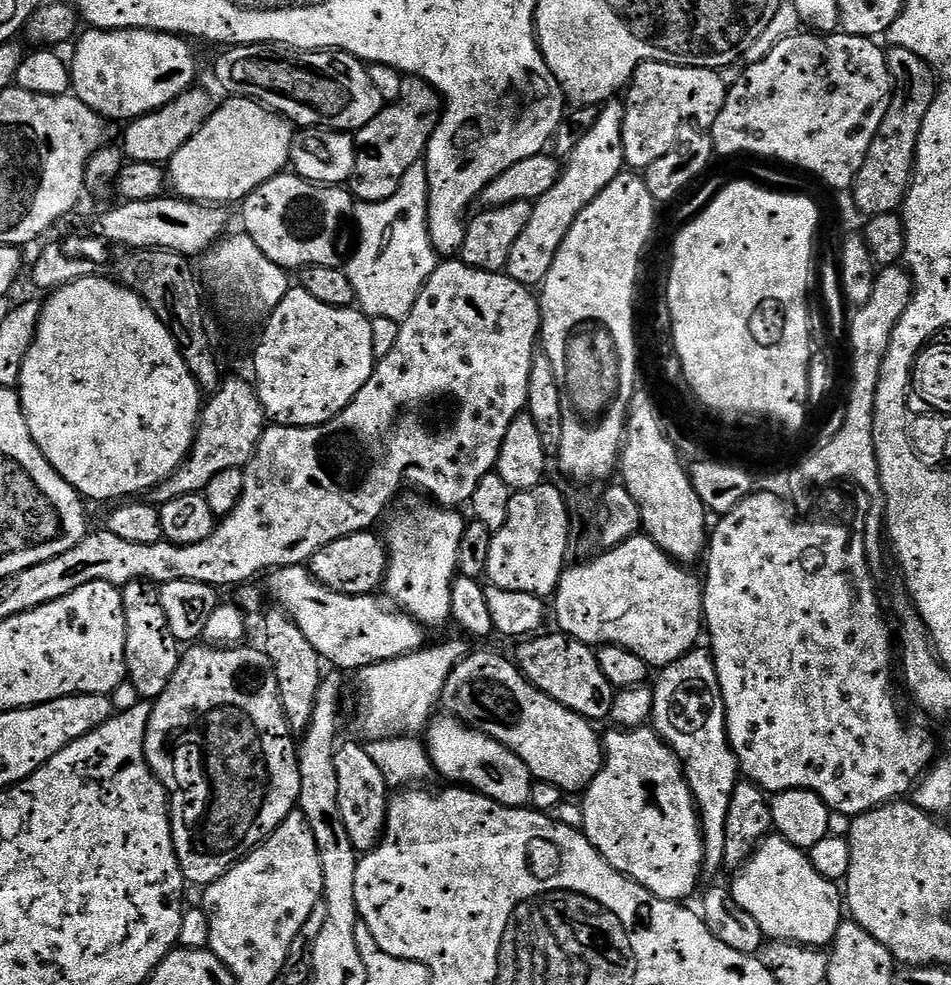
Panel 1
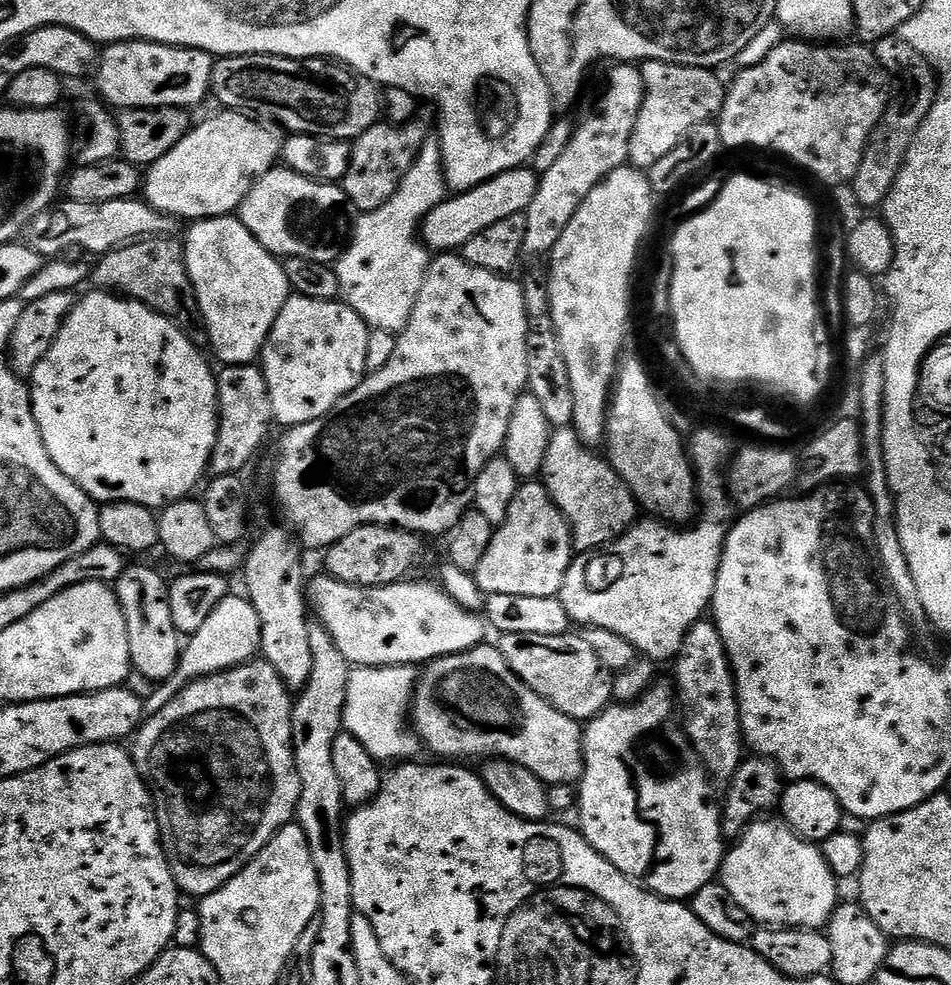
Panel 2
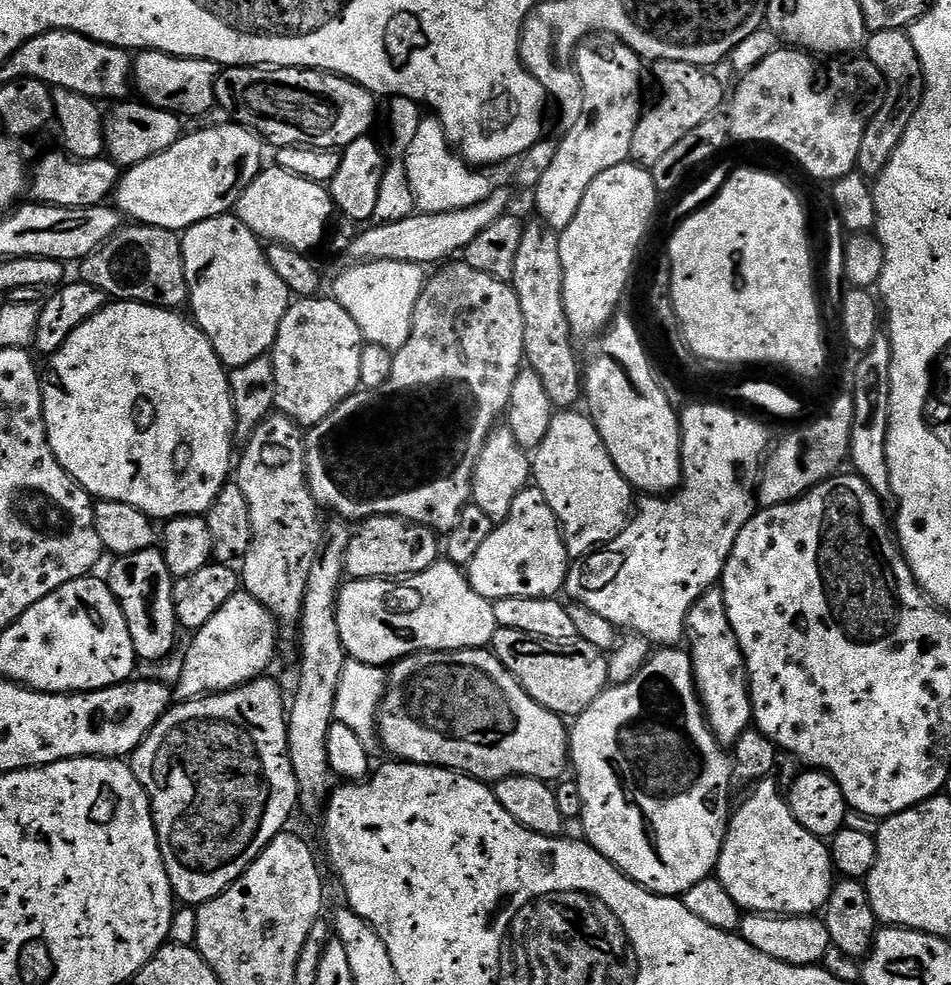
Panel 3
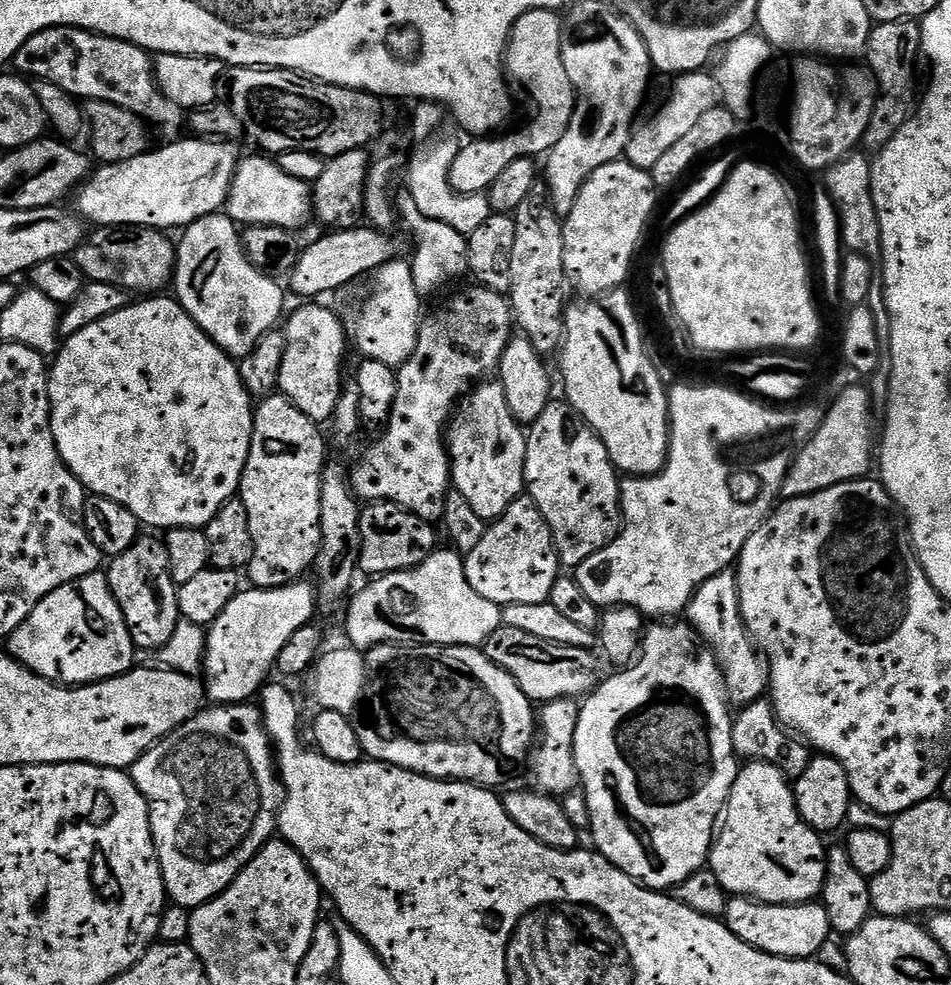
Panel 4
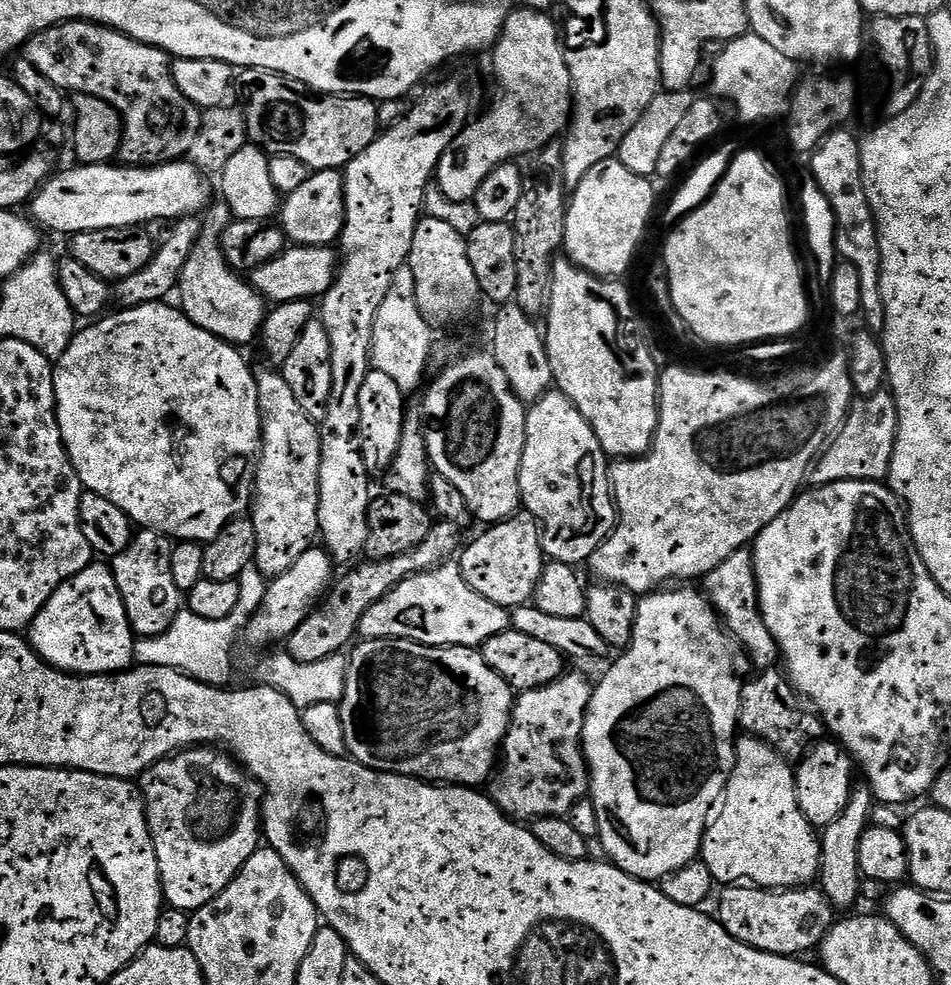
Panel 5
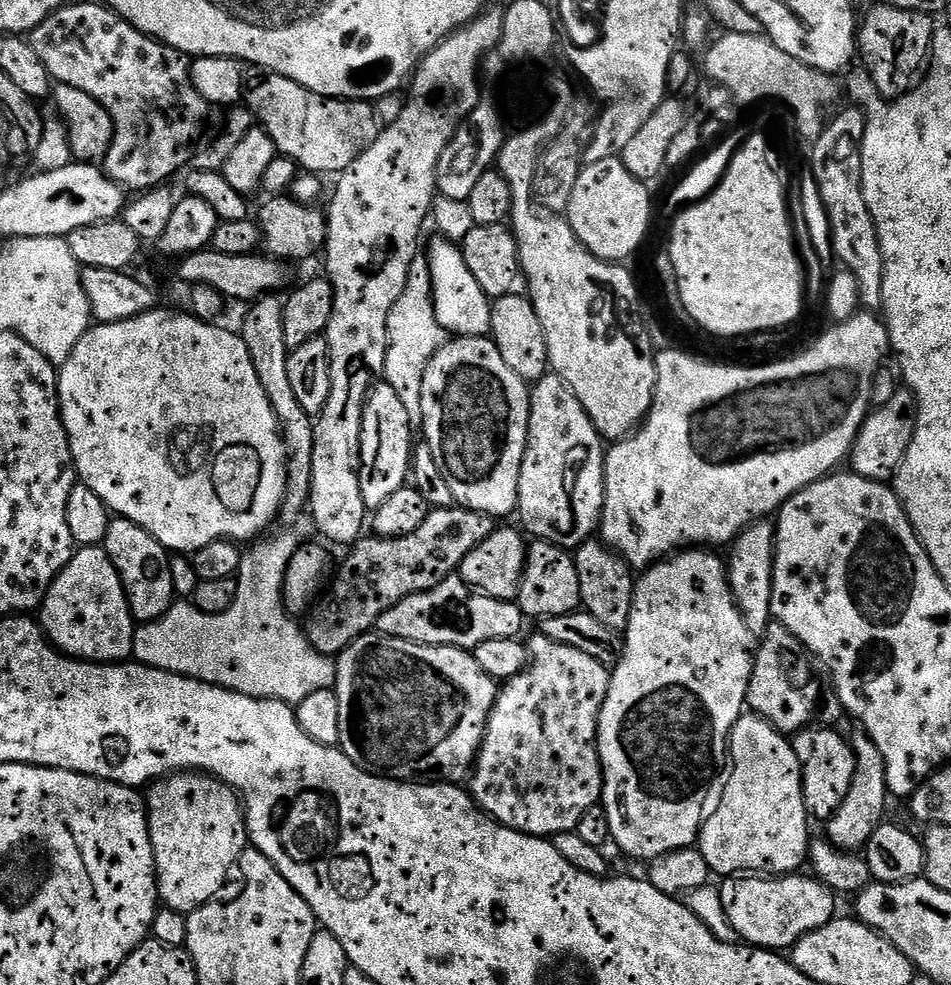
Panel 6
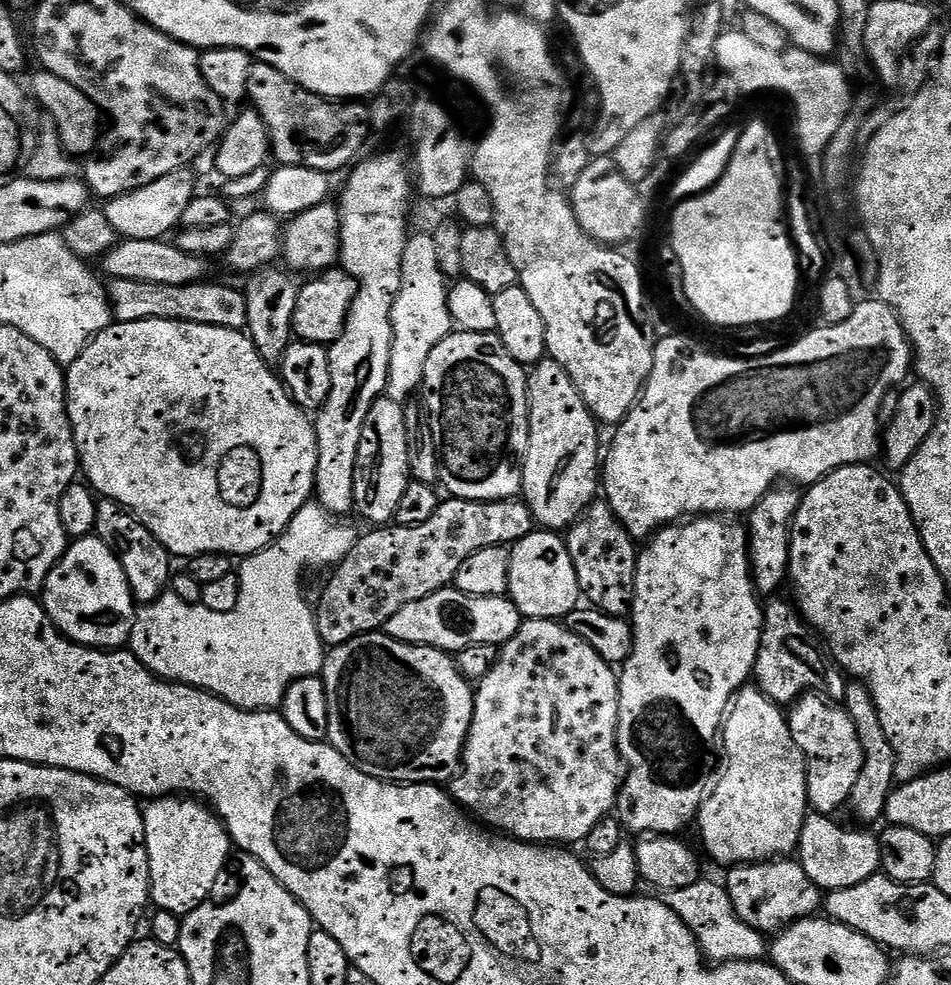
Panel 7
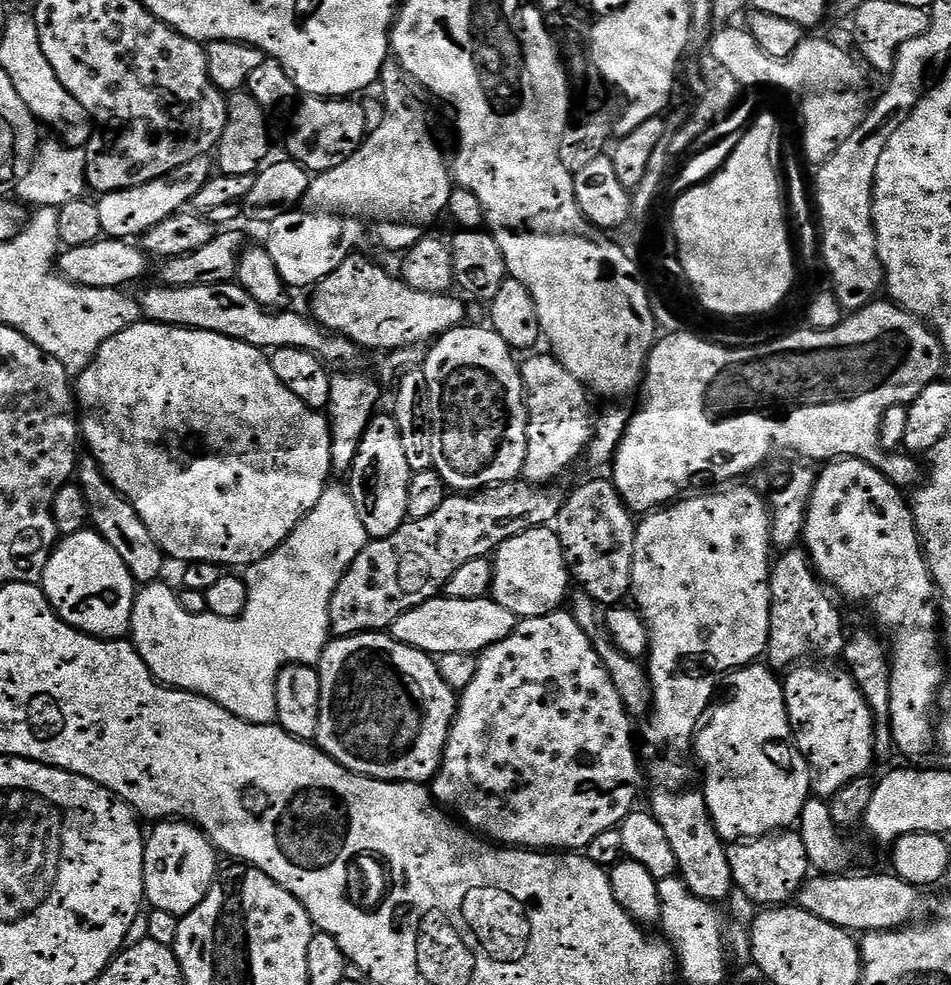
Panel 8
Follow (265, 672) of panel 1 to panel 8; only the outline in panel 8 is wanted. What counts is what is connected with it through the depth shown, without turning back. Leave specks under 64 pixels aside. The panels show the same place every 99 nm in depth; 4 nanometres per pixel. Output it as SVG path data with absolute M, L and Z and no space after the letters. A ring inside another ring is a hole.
M179 818L160 822L144 841L144 894L152 908L166 910L185 917L201 904L212 889L216 876L218 853L212 841L196 827L195 823Z

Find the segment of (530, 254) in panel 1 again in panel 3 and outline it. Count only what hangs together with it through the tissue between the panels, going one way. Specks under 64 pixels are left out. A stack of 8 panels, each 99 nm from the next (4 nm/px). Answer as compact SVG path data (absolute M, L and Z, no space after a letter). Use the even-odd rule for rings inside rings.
M611 34L590 35L576 47L574 67L582 89L578 100L580 117L564 137L559 137L554 162L534 190L536 212L540 215L537 217L550 227L563 230L570 226L586 190L590 190L590 182L610 166L629 163L634 130L642 115L639 63L629 48Z

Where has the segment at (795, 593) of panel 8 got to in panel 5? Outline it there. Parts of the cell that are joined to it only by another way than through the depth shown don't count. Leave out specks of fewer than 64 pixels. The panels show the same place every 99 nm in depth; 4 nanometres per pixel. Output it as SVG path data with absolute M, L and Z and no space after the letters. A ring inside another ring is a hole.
M779 667L765 668L757 676L760 676L757 680L752 680L749 684L747 681L741 687L739 727L747 735L765 740L785 760L789 762L803 760L810 742L820 742L825 739L826 729L823 719L805 707L787 671Z

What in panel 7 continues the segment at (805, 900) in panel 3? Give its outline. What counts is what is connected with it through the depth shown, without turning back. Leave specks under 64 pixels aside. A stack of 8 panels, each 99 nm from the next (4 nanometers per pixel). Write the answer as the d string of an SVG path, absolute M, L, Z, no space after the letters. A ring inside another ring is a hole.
M745 686L736 693L722 725L722 771L719 773L714 790L704 799L704 805L698 813L698 825L700 824L700 836L704 839L704 848L723 866L743 866L745 864L758 864L777 858L788 858L800 847L800 835L804 819L810 814L808 806L808 761L804 759L802 750L794 742L790 734L788 717L781 705L774 703L766 694L762 694L755 686Z

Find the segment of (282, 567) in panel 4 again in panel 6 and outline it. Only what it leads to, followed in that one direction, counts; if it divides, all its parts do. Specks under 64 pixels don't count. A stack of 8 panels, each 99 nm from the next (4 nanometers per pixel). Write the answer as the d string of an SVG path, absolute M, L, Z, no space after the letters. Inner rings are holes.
M265 294L258 300L251 301L244 321L238 327L238 334L244 339L246 350L254 362L254 374L258 374L258 382L266 390L266 398L270 398L270 406L280 424L284 442L284 458L288 470L288 485L284 491L283 515L296 516L300 511L305 511L310 494L312 481L312 451L314 450L313 417L302 410L294 389L290 387L290 370L288 369L288 354L290 349L282 334L282 310L284 300L276 294Z

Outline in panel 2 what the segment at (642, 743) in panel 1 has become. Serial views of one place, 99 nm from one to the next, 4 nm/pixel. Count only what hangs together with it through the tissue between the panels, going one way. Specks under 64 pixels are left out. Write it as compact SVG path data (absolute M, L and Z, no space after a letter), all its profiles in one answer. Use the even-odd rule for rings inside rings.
M653 683L652 687L645 690L637 700L631 704L616 704L609 706L587 721L584 733L584 774L578 781L578 813L580 812L579 831L588 839L590 846L598 850L612 863L623 876L629 880L639 882L649 892L655 892L657 896L665 900L674 900L677 902L688 902L702 886L713 883L717 879L720 866L724 862L724 853L726 851L726 837L720 831L721 805L712 797L713 777L710 775L704 763L700 760L700 755L692 749L688 736L684 733L683 727L678 723L678 704L674 699L674 688L671 683L660 684Z

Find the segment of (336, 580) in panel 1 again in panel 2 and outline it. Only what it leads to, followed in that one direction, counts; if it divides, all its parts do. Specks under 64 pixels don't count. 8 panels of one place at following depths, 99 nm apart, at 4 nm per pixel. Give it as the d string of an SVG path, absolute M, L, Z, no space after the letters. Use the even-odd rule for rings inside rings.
M363 524L346 534L323 553L327 575L359 588L381 588L399 584L420 560L424 544L419 535L387 524Z

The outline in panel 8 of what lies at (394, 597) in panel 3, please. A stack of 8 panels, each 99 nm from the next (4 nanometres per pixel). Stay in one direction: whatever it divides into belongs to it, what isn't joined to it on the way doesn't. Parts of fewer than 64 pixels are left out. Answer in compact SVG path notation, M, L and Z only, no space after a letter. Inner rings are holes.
M443 594L434 600L422 602L414 610L402 613L392 623L390 635L406 646L441 656L447 652L470 652L479 654L484 649L506 638L515 630L518 617L506 606L498 606L491 598L482 600L452 600Z

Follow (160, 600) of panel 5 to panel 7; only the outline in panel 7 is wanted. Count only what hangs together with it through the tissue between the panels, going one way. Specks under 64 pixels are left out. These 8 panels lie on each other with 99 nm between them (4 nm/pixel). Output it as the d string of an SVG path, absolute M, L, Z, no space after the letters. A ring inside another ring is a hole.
M107 498L101 499L98 503L98 518L94 534L102 542L106 542L106 546L110 546L112 552L122 554L120 565L126 574L132 599L137 605L147 606L154 603L159 596L164 595L174 575L174 567L172 568L171 564L173 561L162 546L162 542L158 542L158 538L154 538L154 534L150 534L150 530L146 530L146 526L131 512L118 502Z

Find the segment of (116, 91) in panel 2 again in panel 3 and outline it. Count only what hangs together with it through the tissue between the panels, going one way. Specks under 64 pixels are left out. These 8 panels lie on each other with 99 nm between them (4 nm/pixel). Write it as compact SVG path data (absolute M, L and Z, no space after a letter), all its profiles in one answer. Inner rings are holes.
M140 50L135 53L132 61L132 79L136 87L144 96L147 103L155 108L161 108L167 112L174 112L181 118L187 116L200 116L208 112L216 104L216 77L218 66L212 60L193 60L191 56L171 56L165 52L153 52L151 50Z

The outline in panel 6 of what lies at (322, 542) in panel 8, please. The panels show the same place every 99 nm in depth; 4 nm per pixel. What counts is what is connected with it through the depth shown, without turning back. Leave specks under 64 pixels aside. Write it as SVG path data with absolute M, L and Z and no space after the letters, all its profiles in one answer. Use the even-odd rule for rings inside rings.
M292 528L273 540L263 540L256 542L261 544L253 543L253 548L249 552L247 549L240 557L240 571L235 577L236 597L230 610L221 616L208 616L191 603L177 603L162 618L141 623L135 629L132 656L150 668L178 672L181 676L205 680L208 684L219 684L222 688L256 696L259 700L283 700L293 706L300 704L306 694L314 694L314 690L332 688L336 683L335 663L308 645L303 627L292 621L295 619L284 605L284 575L292 555L305 543L304 532L300 528Z

